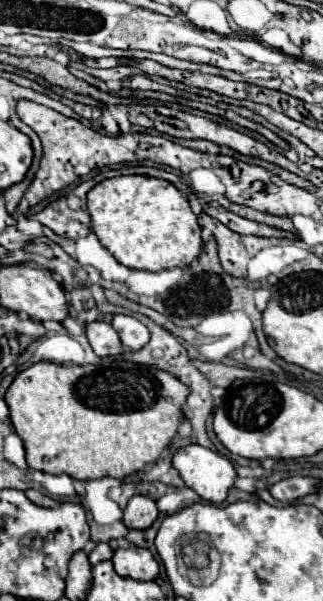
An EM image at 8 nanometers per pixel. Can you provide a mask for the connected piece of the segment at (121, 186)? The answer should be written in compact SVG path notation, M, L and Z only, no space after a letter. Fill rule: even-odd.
M123 175L97 183L89 195L93 233L125 267L161 271L191 265L203 247L201 227L187 199L169 183L145 175Z

